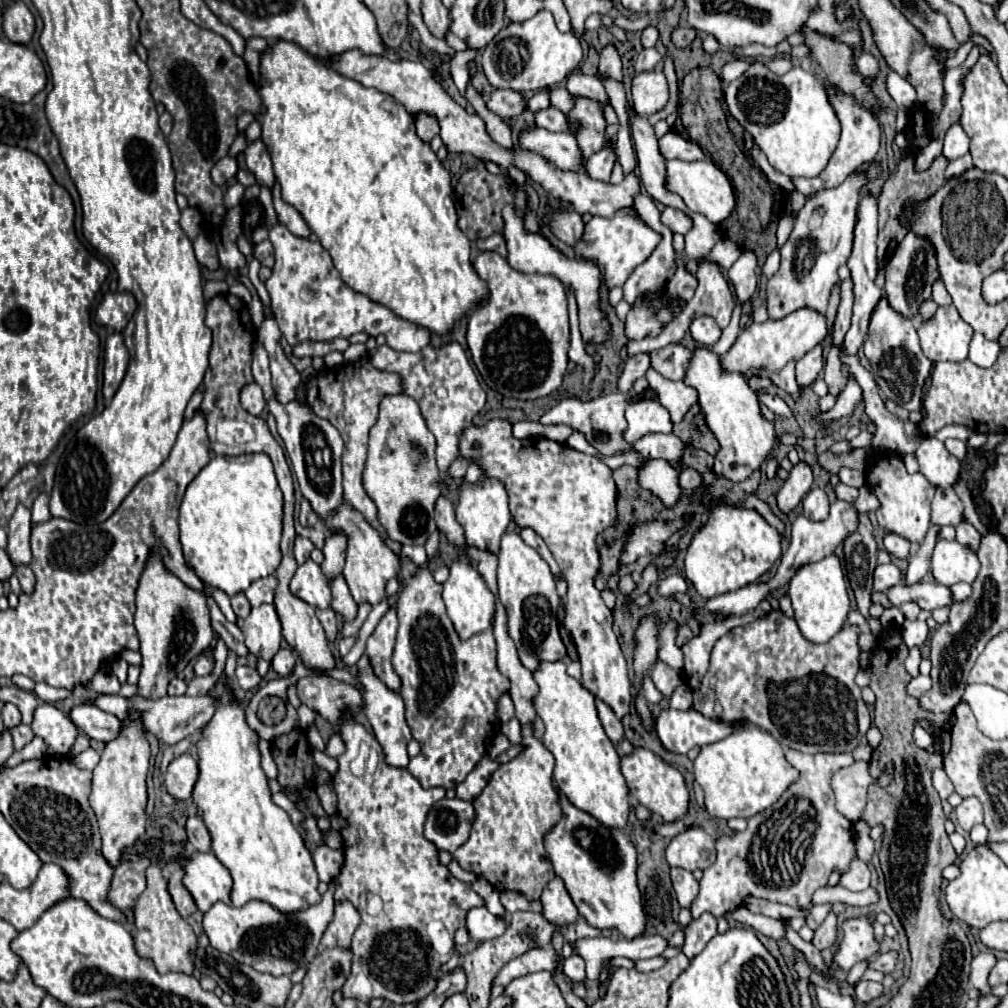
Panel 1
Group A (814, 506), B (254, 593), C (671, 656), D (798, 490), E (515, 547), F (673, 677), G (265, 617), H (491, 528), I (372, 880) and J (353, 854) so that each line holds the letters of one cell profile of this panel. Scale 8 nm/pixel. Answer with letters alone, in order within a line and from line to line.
A
B
C
D
E
F
G
H
I J

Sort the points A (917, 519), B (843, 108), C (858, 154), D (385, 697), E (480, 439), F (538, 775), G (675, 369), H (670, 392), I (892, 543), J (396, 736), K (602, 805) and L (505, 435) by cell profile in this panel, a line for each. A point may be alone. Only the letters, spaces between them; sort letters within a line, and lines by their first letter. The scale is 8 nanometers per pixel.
A
B C
D J
E L
F
G
H
I
K

